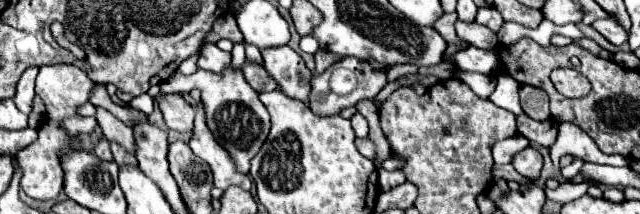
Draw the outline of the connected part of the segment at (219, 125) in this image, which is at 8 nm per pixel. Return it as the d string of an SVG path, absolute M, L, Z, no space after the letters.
M230 64L222 72L208 72L198 68L194 74L184 76L174 72L164 84L162 92L190 92L198 88L202 92L202 102L206 110L206 126L210 128L214 140L230 154L238 172L248 174L250 160L258 154L270 132L270 114L260 100L260 94L246 82L242 68L232 68Z

